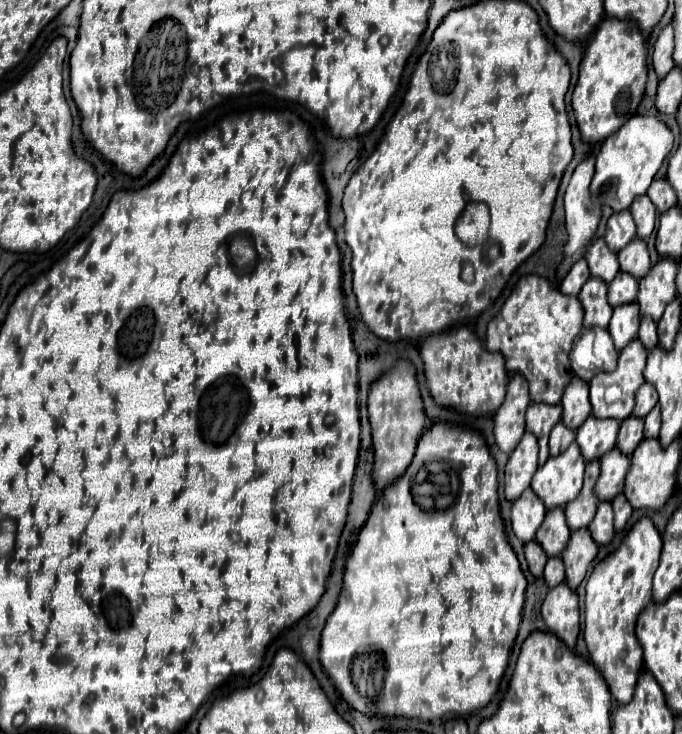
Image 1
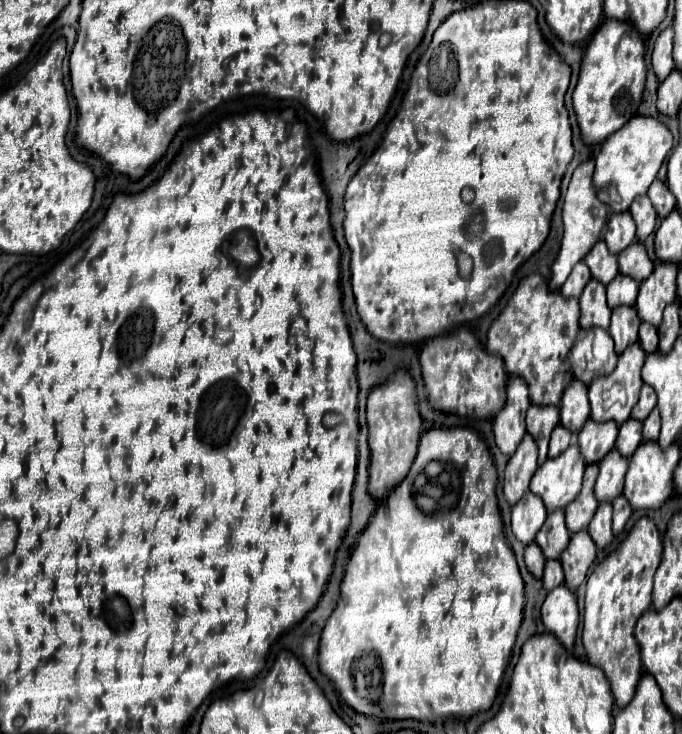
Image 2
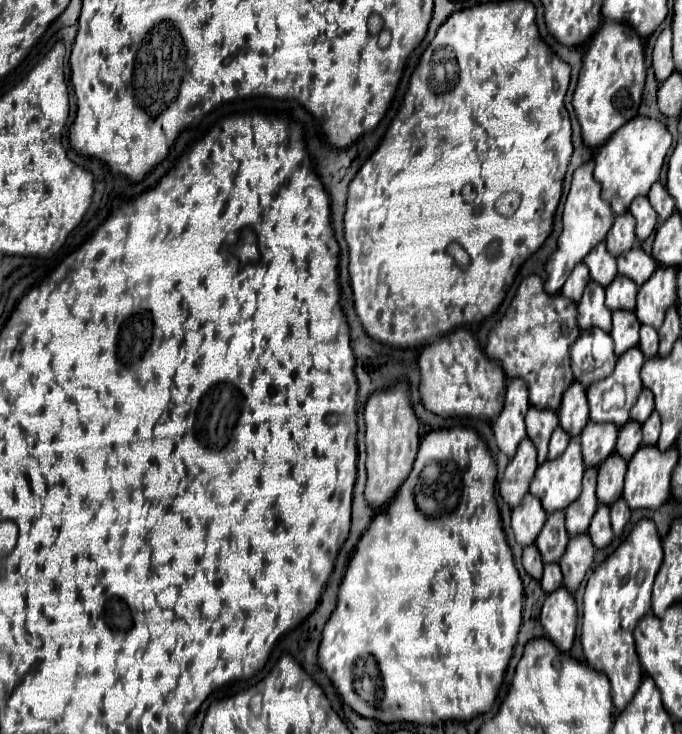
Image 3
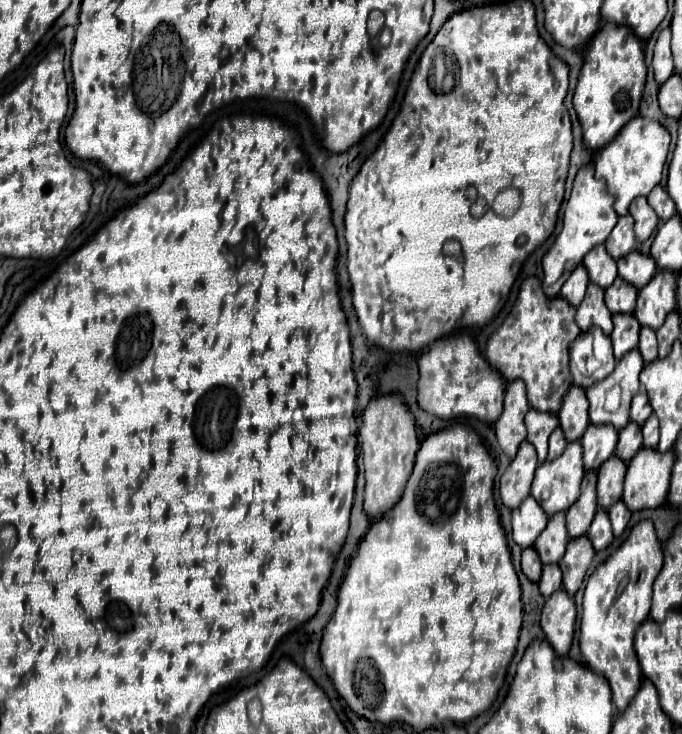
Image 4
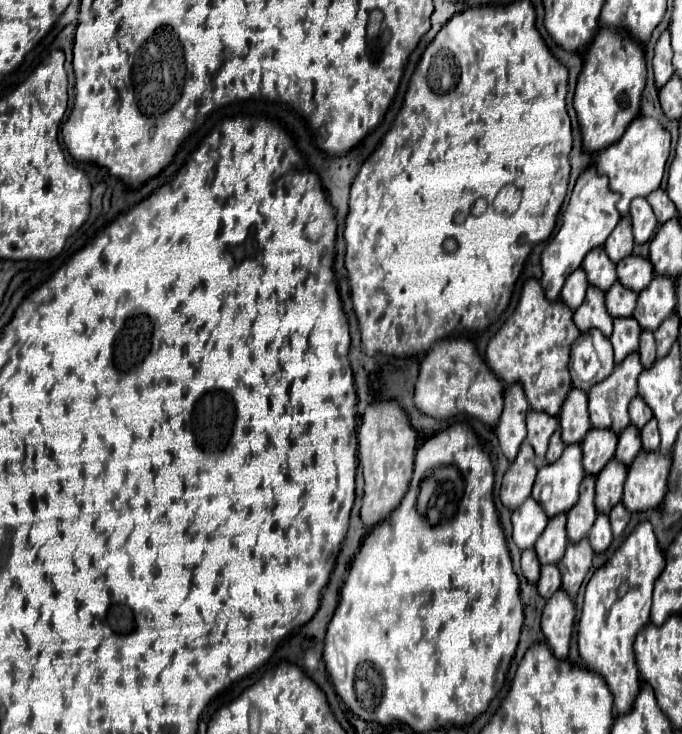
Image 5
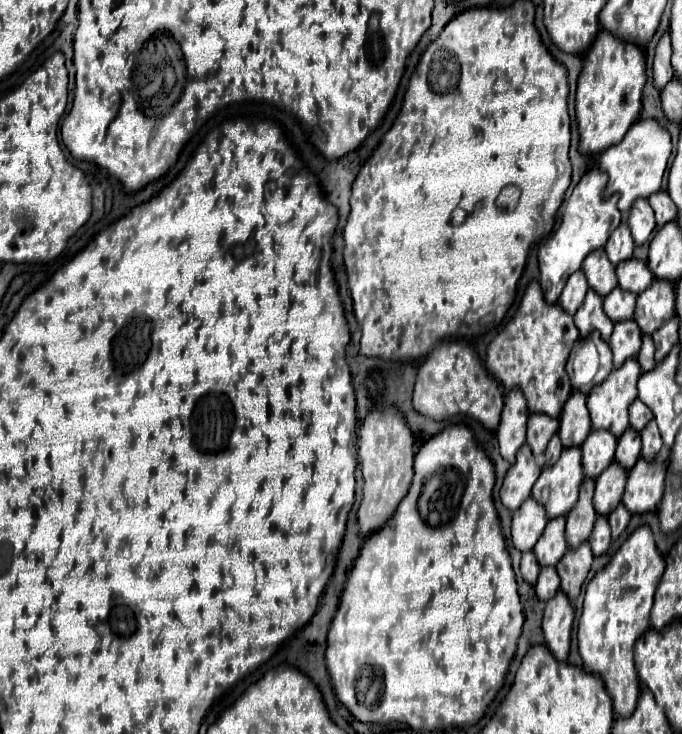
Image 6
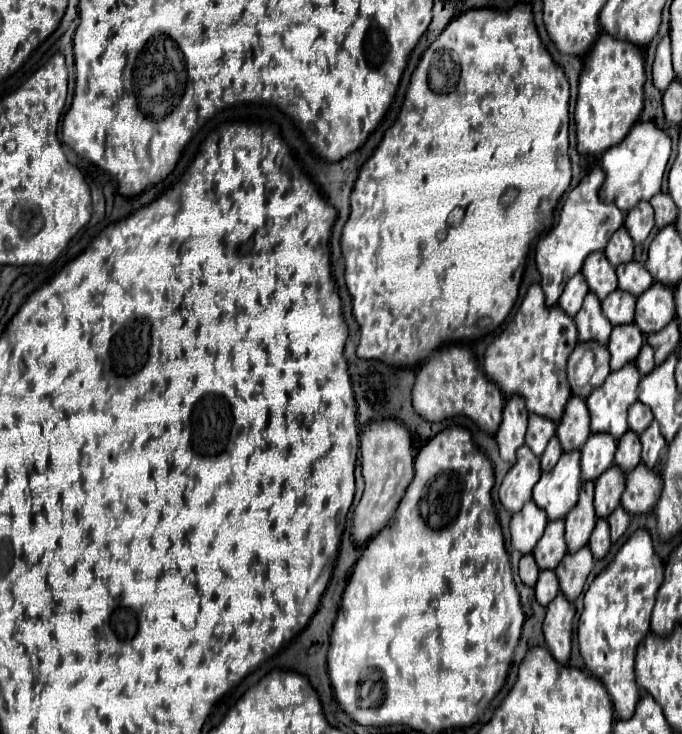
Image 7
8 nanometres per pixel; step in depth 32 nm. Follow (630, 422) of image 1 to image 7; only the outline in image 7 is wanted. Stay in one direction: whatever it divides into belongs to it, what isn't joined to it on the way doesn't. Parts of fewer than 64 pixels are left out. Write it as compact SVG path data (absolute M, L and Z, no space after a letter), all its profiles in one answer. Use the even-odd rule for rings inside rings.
M628 430L620 440L618 440L618 450L616 450L616 458L614 458L616 466L620 466L624 472L630 472L632 468L636 468L636 464L640 462L640 438L636 432Z

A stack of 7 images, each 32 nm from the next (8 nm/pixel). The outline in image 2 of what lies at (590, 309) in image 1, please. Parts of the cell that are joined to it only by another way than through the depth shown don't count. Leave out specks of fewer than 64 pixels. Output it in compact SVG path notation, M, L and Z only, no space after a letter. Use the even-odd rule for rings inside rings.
M594 278L584 286L584 290L580 294L580 310L582 310L580 324L582 324L582 328L600 326L600 328L608 330L612 310L606 304L604 292L606 292L606 286Z

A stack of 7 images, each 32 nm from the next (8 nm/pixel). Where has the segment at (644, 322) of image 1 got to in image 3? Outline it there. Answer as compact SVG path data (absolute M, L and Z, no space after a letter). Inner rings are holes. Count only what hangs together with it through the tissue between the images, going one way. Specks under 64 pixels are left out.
M646 324L640 326L640 350L644 352L646 358L658 354L658 334L652 326Z

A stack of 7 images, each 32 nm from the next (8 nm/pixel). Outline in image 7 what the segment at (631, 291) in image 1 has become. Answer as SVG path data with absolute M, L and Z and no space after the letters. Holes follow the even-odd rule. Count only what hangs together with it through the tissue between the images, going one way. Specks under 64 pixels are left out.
M614 290L610 296L602 300L602 312L612 322L612 326L628 324L632 322L634 304L636 304L636 296L624 290Z

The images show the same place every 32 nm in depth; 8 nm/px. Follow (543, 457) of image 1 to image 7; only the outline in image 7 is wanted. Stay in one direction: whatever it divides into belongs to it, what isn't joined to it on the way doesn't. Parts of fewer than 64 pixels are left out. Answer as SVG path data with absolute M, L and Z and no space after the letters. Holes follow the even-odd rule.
M530 414L530 422L528 422L528 432L526 432L526 446L530 446L530 450L536 454L536 458L540 458L548 446L548 440L556 434L556 422L548 420L546 416L538 416L538 414Z

